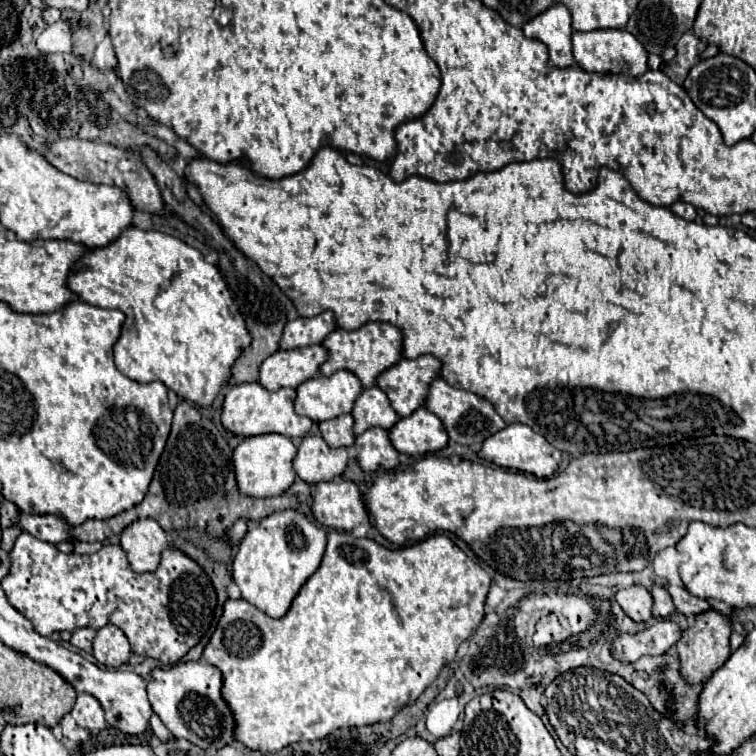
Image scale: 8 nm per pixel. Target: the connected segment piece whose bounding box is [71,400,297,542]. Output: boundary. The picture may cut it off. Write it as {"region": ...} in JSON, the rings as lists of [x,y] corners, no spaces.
{"region":[[[179,402],[173,416],[173,428],[165,446],[165,452],[159,458],[153,482],[145,500],[109,520],[85,522],[71,528],[77,540],[107,540],[119,536],[137,518],[153,518],[163,530],[177,530],[185,526],[197,526],[209,534],[221,534],[235,524],[239,518],[263,520],[273,512],[295,508],[297,502],[293,496],[283,494],[281,498],[253,498],[239,492],[235,482],[233,466],[233,448],[221,436],[217,426],[203,416],[193,404]]]}

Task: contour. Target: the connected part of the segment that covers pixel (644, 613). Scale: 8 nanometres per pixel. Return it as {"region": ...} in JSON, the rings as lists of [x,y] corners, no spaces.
{"region":[[[629,586],[617,592],[617,602],[633,622],[653,620],[653,596],[643,586]]]}

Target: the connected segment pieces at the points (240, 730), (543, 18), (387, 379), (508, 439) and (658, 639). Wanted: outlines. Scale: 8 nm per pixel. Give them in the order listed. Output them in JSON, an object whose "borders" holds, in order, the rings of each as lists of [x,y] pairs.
{"borders":[[[[335,530],[329,534],[327,550],[319,570],[305,582],[305,588],[301,588],[289,612],[281,620],[265,616],[257,606],[253,606],[243,598],[227,600],[217,630],[213,632],[207,648],[203,650],[203,658],[209,664],[217,666],[225,676],[223,692],[225,700],[229,700],[229,706],[233,708],[233,714],[237,716],[237,740],[249,746],[251,750],[279,752],[281,748],[293,742],[321,740],[339,728],[359,728],[375,722],[389,722],[403,706],[415,702],[425,692],[425,688],[439,676],[441,668],[455,658],[459,644],[465,642],[471,636],[471,632],[477,630],[477,626],[481,624],[485,616],[485,600],[489,588],[491,588],[491,576],[477,562],[473,562],[451,538],[443,534],[435,534],[407,548],[391,550],[375,544],[373,540],[355,538],[349,532]]],[[[553,4],[523,26],[525,36],[541,40],[549,50],[549,64],[565,68],[575,64],[571,52],[571,14],[565,4]]],[[[419,356],[417,360],[403,358],[379,376],[377,386],[387,392],[399,416],[411,416],[417,408],[425,406],[433,380],[441,376],[439,372],[441,360],[435,356]]],[[[509,424],[501,432],[497,432],[497,436],[491,436],[489,440],[485,440],[479,456],[501,468],[533,474],[537,478],[551,478],[561,464],[561,452],[555,446],[551,446],[545,440],[545,436],[535,434],[527,424]]],[[[657,620],[639,632],[623,632],[611,640],[611,652],[617,660],[631,664],[641,656],[661,656],[681,638],[681,630],[671,620]]]]}

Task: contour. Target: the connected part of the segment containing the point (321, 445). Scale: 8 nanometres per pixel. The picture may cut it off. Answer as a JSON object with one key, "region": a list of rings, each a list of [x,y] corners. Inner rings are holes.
{"region":[[[305,436],[293,460],[297,476],[309,484],[335,480],[347,470],[347,448],[331,448],[321,436]]]}

